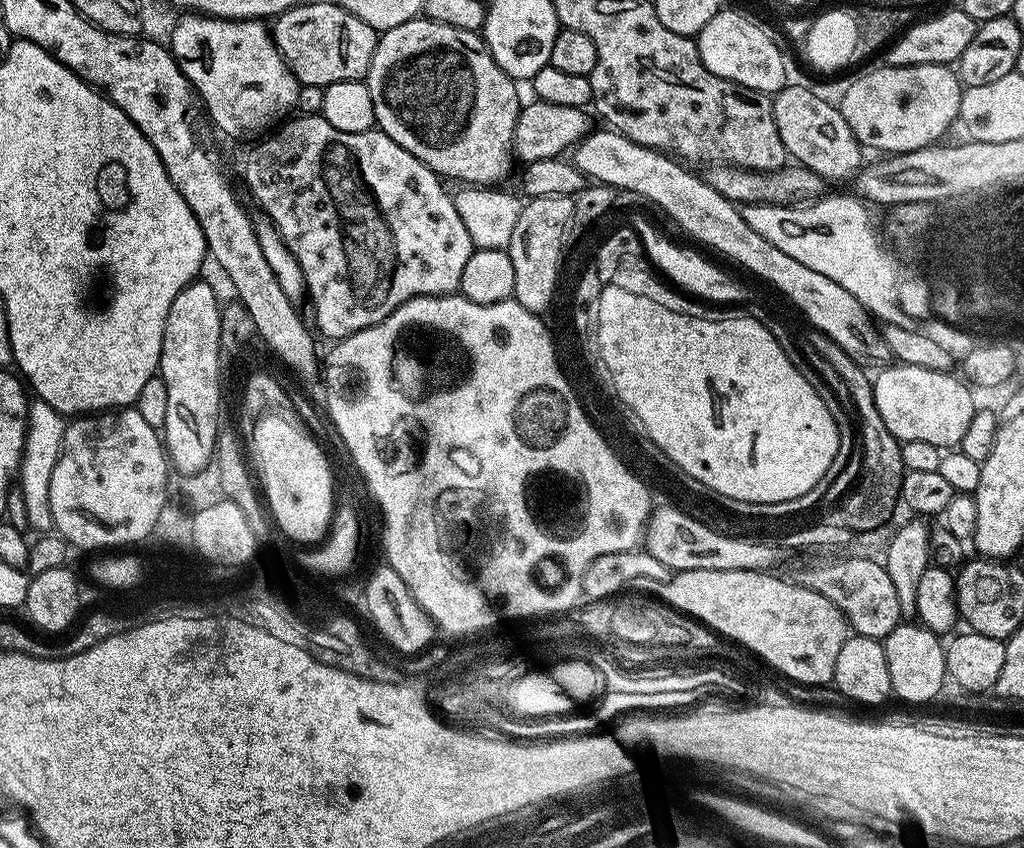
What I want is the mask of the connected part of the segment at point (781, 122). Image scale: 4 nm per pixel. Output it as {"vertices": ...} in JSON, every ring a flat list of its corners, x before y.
{"vertices":[[789,83,772,96,772,113,789,157,799,167,809,168,821,178,851,181,862,167,862,145,835,103,823,100,816,92]]}

